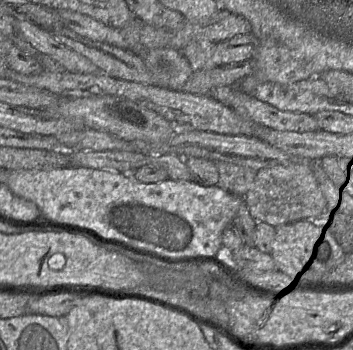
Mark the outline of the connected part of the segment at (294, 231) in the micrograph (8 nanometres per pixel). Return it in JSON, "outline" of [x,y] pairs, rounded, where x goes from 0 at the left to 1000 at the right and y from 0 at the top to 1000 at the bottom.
{"outline":[[[875,626],[782,643],[765,729],[785,769],[824,794],[881,769],[881,723],[901,689],[901,654]]]}

